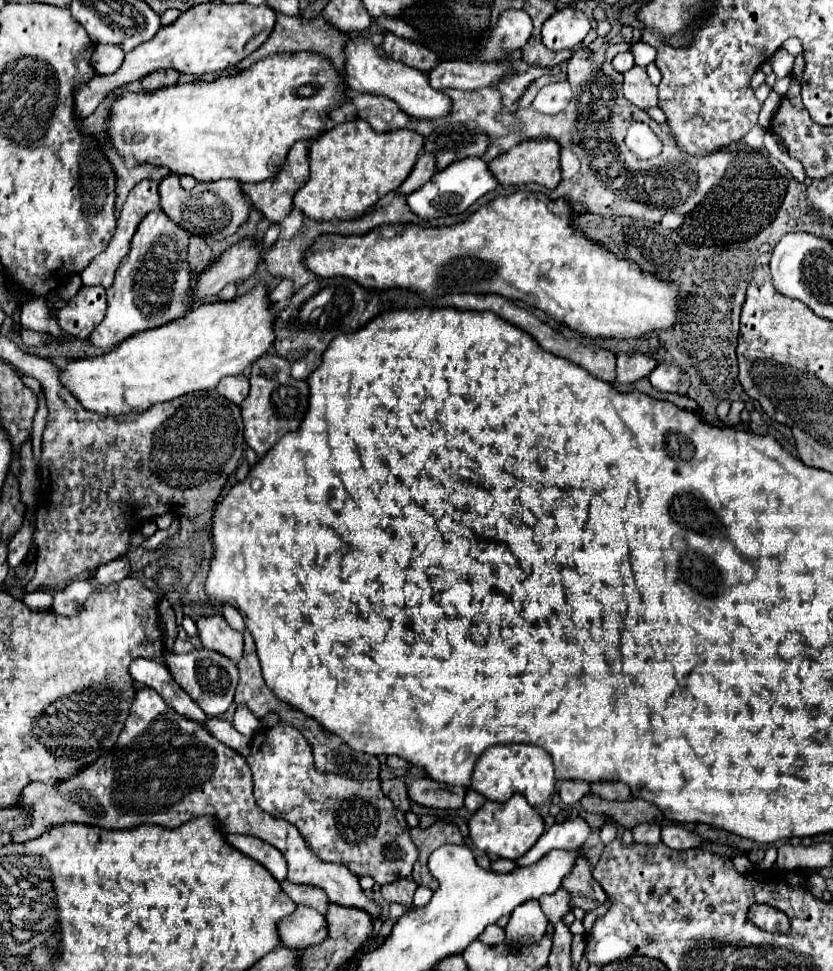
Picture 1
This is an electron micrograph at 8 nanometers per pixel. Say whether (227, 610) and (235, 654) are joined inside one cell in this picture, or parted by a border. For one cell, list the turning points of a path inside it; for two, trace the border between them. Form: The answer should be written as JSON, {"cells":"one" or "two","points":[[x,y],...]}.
{"cells":"two","points":[[222,615],[224,619],[227,621],[228,625],[232,627],[232,629],[235,629],[236,631],[239,631],[243,634]]}

